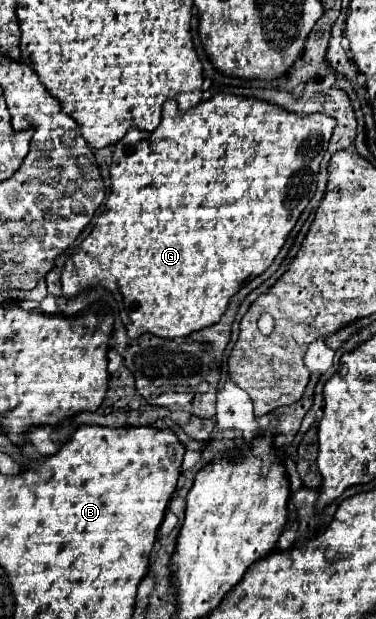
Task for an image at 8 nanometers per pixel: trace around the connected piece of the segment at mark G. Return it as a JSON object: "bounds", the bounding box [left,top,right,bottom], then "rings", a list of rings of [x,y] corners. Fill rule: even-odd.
{"bounds":[63,93,335,339],"rings":[[[217,93],[185,113],[179,113],[174,99],[167,99],[155,131],[133,127],[115,143],[111,193],[91,233],[65,263],[63,295],[69,299],[95,285],[107,287],[119,301],[119,317],[131,339],[143,333],[165,339],[187,337],[217,323],[229,297],[273,263],[289,231],[313,199],[319,163],[333,129],[335,119],[329,115],[295,115],[251,97]]]}

